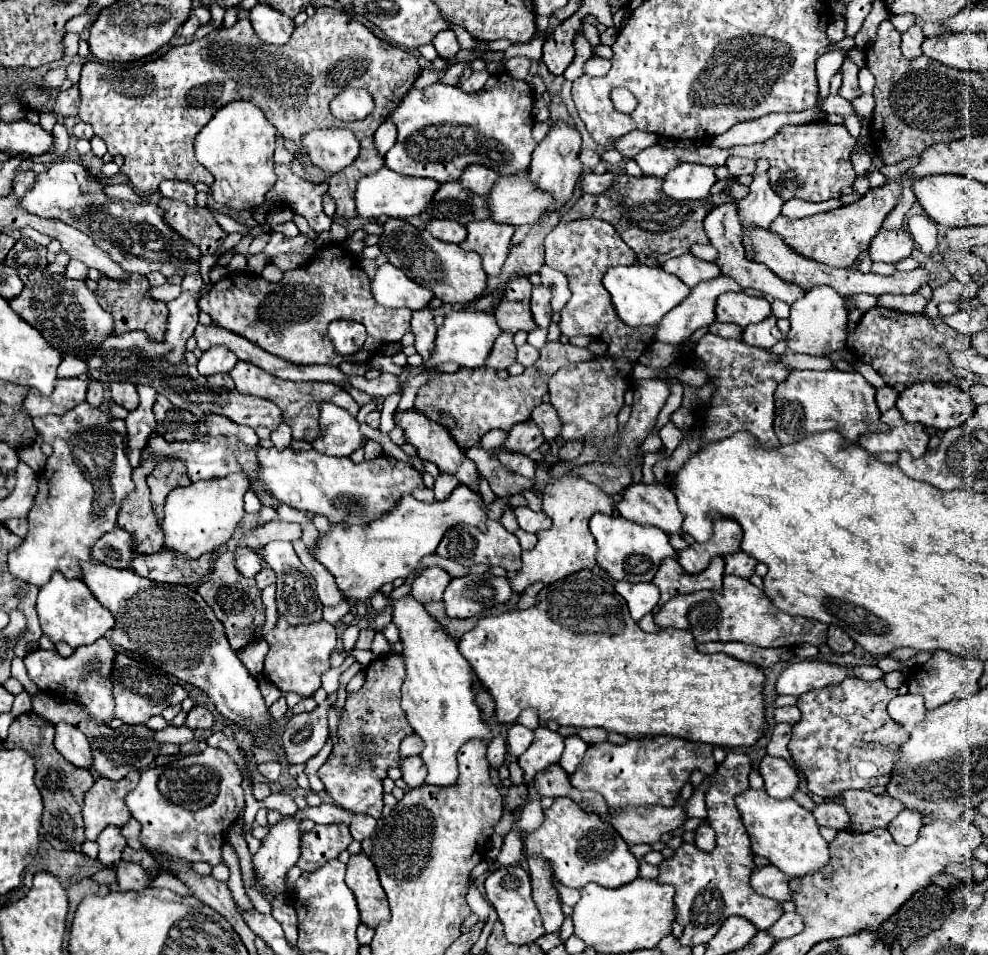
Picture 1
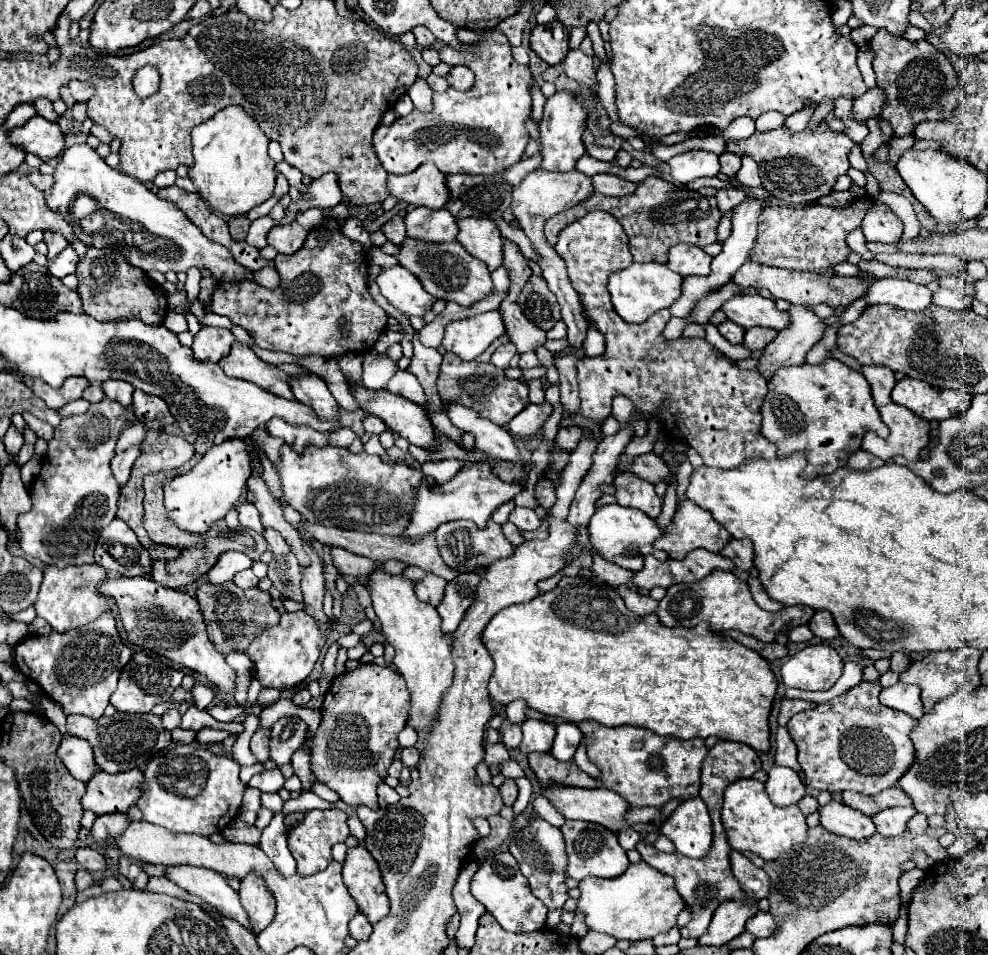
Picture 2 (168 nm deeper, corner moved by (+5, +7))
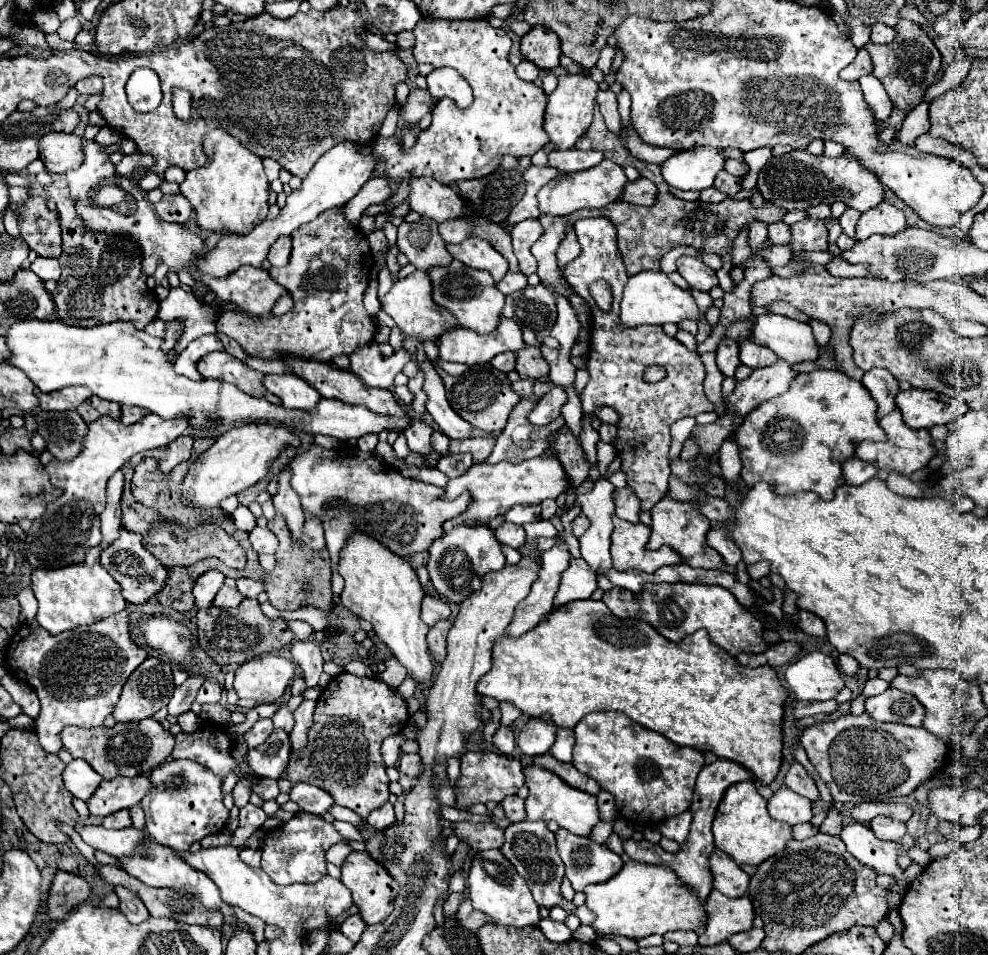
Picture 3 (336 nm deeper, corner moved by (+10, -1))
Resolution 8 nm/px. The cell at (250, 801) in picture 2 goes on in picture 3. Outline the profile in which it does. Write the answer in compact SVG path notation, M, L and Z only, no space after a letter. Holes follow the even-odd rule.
M245 776L233 788L233 798L235 798L235 806L237 808L243 808L249 802L249 798L251 798L251 784L253 784L251 776Z

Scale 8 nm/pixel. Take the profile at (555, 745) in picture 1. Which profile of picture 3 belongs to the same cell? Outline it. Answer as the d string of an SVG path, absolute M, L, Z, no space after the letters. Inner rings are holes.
M531 718L519 732L517 746L527 756L547 754L555 742L555 730L557 728L551 726L547 718Z

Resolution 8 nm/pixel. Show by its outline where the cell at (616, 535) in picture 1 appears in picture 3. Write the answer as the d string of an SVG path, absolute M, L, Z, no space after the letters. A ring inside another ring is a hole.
M613 516L613 532L611 532L611 556L613 556L613 568L615 570L629 570L629 568L641 568L645 572L655 572L657 568L669 565L677 565L681 560L674 550L647 550L645 544L649 542L649 526L645 524L631 524L627 520L621 520Z

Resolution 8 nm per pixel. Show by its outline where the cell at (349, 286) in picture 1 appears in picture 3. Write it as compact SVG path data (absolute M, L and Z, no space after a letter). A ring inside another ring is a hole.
M327 210L313 222L303 224L293 238L293 254L283 268L271 268L271 278L293 298L295 306L283 316L263 316L253 320L245 312L219 312L217 332L237 340L249 356L263 360L283 360L297 356L305 360L331 362L335 356L349 356L375 338L375 320L363 306L371 254L367 238L359 228L351 228L339 210Z

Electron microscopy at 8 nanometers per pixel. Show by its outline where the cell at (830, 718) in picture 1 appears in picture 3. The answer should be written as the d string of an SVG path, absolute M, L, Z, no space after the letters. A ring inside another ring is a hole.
M867 712L853 716L843 714L837 720L829 720L823 724L813 724L803 730L801 744L809 756L809 762L813 764L819 778L827 784L831 796L835 802L895 802L903 796L909 796L911 790L919 782L927 780L927 774L931 770L937 770L943 764L943 758L947 756L947 744L933 736L931 732L923 728L911 728L905 724L891 724L891 722L877 722Z

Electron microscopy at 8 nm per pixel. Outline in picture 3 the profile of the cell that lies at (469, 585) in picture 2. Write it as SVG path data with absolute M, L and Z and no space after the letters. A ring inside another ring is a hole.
M439 620L427 634L429 650L437 662L441 662L445 658L445 640L447 640L449 628L451 628L451 620Z

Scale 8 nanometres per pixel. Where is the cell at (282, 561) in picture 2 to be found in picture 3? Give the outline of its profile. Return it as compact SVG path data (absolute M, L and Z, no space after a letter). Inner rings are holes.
M253 528L249 532L249 542L255 548L255 552L259 554L273 554L277 550L277 538L271 530L267 528Z

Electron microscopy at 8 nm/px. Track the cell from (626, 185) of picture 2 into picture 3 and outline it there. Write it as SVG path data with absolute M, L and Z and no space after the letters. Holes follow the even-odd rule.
M637 178L635 182L627 182L623 192L621 192L621 196L619 196L621 202L643 204L643 206L655 204L655 198L657 198L657 188L647 178Z

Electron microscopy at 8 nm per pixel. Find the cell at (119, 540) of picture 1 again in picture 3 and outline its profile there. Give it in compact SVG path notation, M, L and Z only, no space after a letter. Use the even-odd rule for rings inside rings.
M123 528L119 532L119 538L101 552L101 566L119 582L123 598L133 604L147 602L157 594L159 588L163 588L163 582L167 580L167 568L153 554L147 554L141 542L141 534L127 532Z

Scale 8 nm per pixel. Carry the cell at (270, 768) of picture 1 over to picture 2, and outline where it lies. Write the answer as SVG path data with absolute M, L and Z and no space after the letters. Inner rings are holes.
M258 728L250 740L250 750L258 758L258 762L268 760L268 740L270 740L270 730Z

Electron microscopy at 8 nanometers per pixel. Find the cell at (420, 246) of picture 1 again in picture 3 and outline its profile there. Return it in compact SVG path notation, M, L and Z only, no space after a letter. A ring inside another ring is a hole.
M453 260L449 266L429 268L427 276L431 278L433 300L453 314L459 328L469 328L477 334L487 334L487 332L495 330L495 326L499 324L499 318L501 318L505 296L499 294L499 290L495 288L491 274L469 268L469 266L461 264L459 260Z

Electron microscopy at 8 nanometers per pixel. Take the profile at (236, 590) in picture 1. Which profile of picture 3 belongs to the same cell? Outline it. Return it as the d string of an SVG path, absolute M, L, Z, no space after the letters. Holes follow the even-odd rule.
M245 598L241 606L235 608L201 608L197 612L197 638L199 646L221 666L225 664L243 664L259 654L277 652L293 642L293 632L287 628L283 620L269 620L257 600Z

